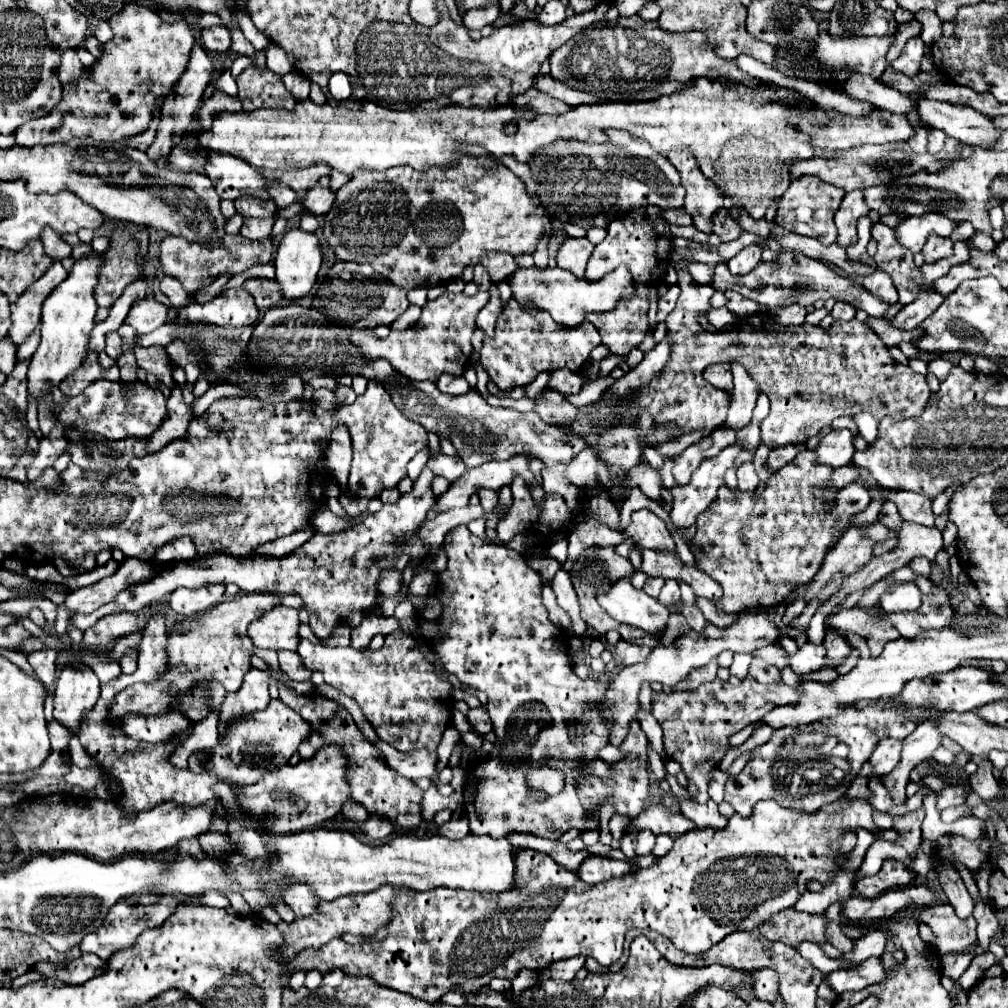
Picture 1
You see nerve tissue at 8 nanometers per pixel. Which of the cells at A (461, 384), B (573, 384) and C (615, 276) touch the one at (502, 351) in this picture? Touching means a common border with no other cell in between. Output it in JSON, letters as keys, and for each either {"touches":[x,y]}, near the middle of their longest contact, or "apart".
{"A":"apart","B":{"touches":[565,369]},"C":{"touches":[548,313]}}

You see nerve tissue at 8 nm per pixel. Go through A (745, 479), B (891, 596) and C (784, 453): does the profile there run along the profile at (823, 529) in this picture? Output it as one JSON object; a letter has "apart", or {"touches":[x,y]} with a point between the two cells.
{"A":{"touches":[745,491]},"B":"apart","C":{"touches":[787,464]}}

